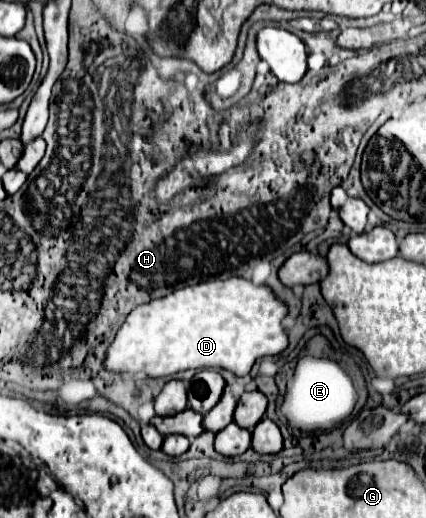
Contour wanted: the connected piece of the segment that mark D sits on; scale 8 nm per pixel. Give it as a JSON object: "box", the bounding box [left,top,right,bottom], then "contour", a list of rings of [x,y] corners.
{"box":[105,277,289,377],"contour":[[[229,277],[225,281],[205,281],[193,287],[177,289],[161,299],[135,307],[121,325],[115,341],[111,343],[105,359],[105,367],[115,373],[147,373],[149,377],[167,377],[185,369],[221,367],[235,375],[247,375],[253,363],[267,355],[279,355],[289,345],[283,319],[289,307],[281,301],[271,287],[255,285],[243,277]]]}

